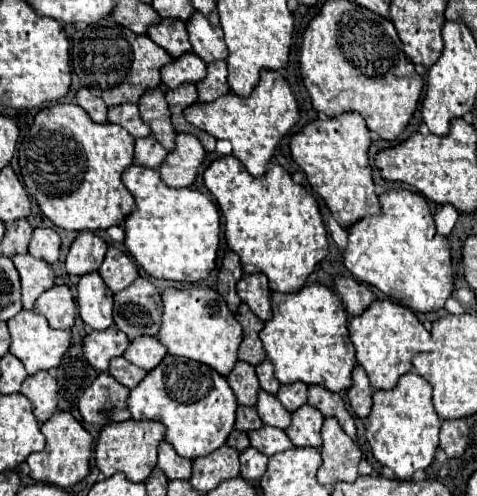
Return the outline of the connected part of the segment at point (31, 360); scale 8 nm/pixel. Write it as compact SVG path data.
M22 310L20 314L16 314L8 322L8 326L10 326L10 336L12 336L10 352L20 358L20 362L24 364L24 368L26 368L26 372L30 376L40 372L40 370L58 368L64 354L72 346L72 332L70 330L54 330L54 328L50 328L46 318L42 314L36 314L36 312Z

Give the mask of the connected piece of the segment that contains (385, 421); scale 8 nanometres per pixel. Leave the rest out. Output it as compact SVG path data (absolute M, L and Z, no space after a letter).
M408 372L398 380L396 388L374 392L366 438L380 464L392 468L400 480L410 480L416 470L426 470L432 464L438 450L440 424L432 406L432 386L422 376Z

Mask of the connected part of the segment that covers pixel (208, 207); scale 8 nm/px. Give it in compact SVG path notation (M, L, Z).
M130 166L122 182L136 198L136 210L126 218L126 248L154 278L172 282L200 282L216 268L220 246L218 206L192 188L170 188L156 170Z

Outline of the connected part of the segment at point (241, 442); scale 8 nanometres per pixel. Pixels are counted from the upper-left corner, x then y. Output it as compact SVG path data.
M234 430L232 434L230 434L230 438L228 438L228 442L226 442L228 446L232 446L232 448L238 448L240 452L242 450L246 450L248 446L250 446L250 442L248 442L248 436L246 434L242 434L242 432L238 432L238 430Z

